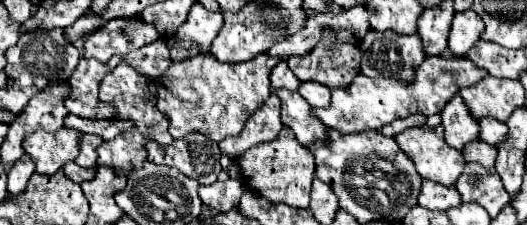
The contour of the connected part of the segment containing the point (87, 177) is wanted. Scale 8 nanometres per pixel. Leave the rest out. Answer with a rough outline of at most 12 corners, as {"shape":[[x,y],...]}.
{"shape":[[75,163],[63,167],[73,183],[91,181],[97,169],[83,169]]}

